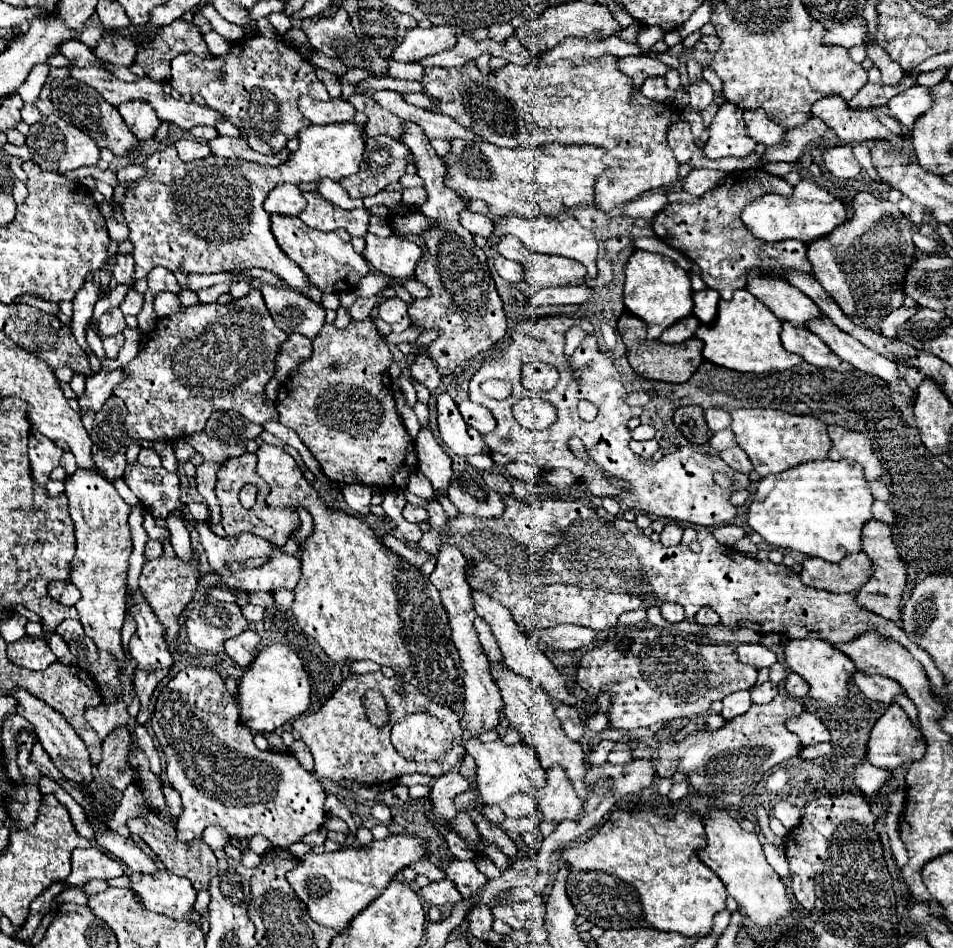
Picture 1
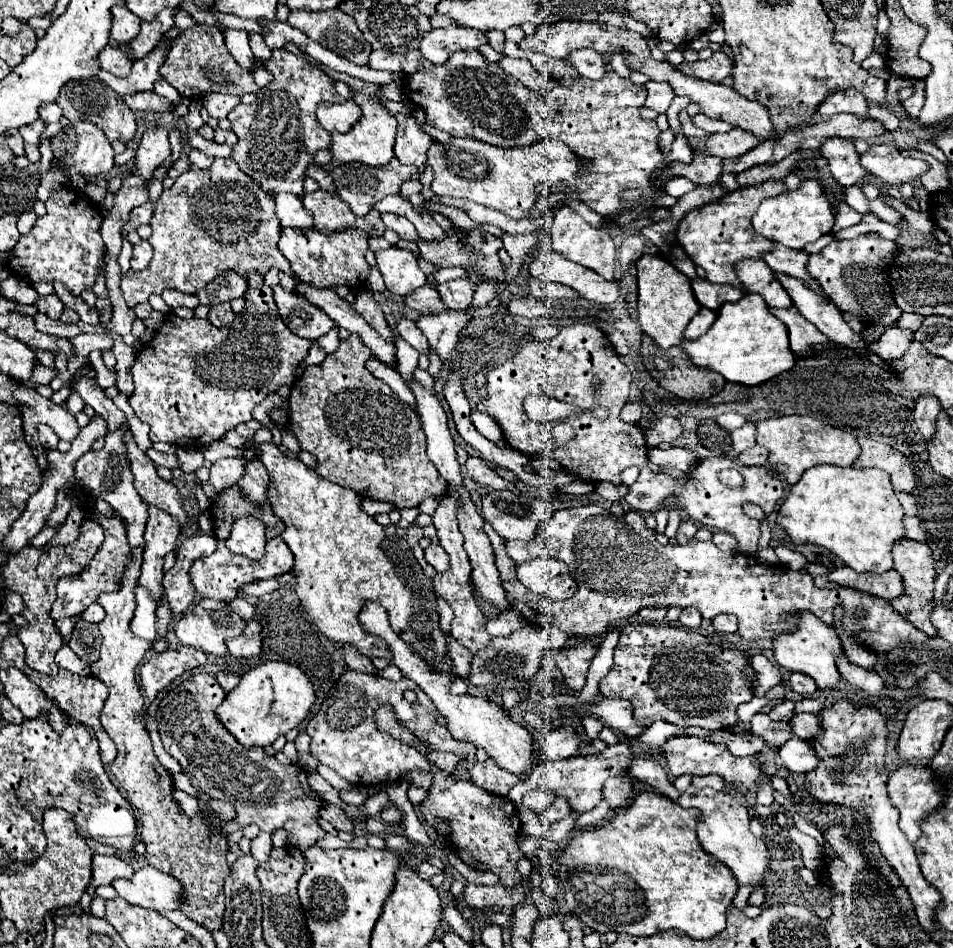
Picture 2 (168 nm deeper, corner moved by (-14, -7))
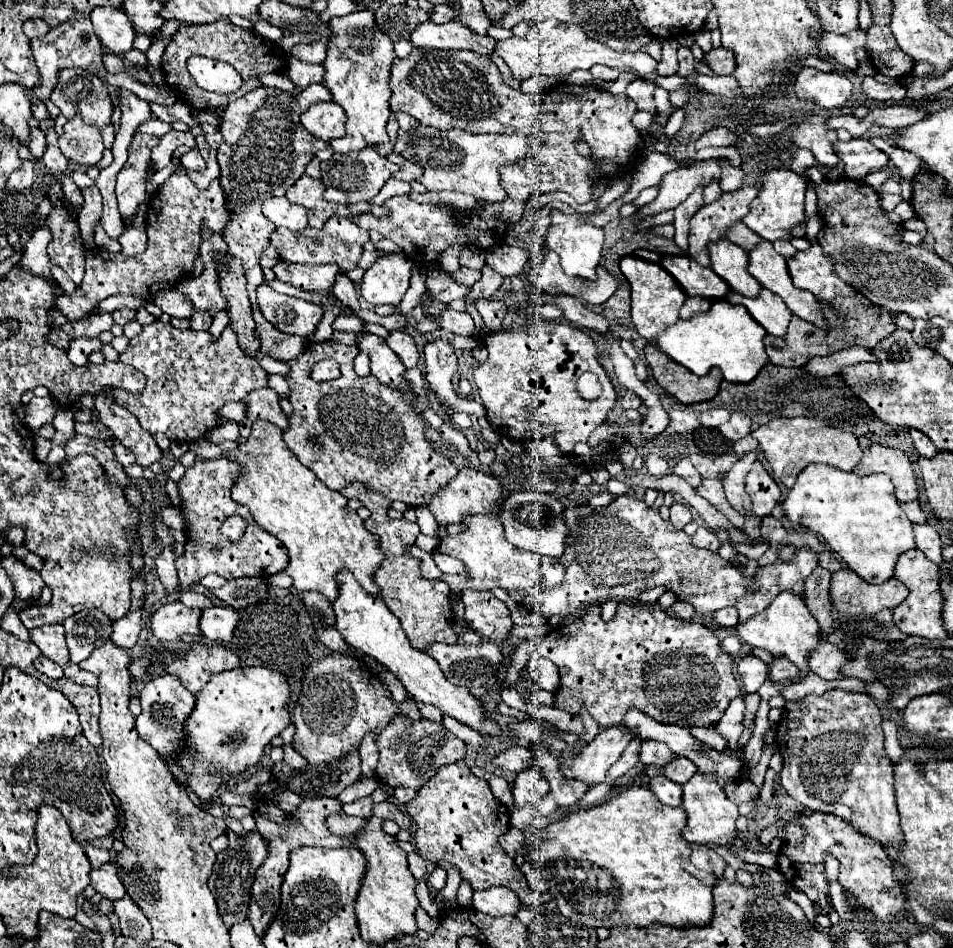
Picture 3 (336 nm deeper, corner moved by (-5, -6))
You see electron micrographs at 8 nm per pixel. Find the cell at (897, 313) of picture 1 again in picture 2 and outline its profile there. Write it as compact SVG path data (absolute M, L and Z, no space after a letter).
M892 326L878 340L870 342L870 352L874 352L880 358L884 358L886 362L892 362L892 360L900 358L908 350L912 340L914 338L912 338L910 330L902 330L898 326Z

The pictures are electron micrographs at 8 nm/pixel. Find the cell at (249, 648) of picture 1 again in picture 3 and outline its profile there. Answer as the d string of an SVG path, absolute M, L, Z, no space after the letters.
M213 605L205 607L201 611L201 633L211 639L213 643L227 643L233 637L233 629L239 621L239 613L225 605Z

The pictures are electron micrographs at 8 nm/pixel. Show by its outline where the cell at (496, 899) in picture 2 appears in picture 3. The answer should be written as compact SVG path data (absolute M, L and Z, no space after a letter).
M491 887L483 891L475 891L473 907L489 917L515 916L523 907L519 897L507 887Z

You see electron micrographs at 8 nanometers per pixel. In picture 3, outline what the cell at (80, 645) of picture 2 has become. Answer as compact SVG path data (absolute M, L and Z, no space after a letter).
M85 609L63 621L73 663L85 661L91 651L103 647L113 631L113 621L101 609Z

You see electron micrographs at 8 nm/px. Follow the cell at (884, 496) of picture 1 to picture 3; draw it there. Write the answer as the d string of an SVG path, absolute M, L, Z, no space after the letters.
M911 501L911 503L901 503L901 509L905 511L905 515L909 517L909 521L913 523L925 523L927 521L927 515L923 513L923 509L919 507L917 501Z

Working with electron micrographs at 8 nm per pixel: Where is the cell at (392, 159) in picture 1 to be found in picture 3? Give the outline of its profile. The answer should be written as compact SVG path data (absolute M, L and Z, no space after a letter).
M365 147L361 151L351 151L345 155L335 153L329 161L321 163L321 181L325 185L323 197L327 201L343 203L343 205L351 205L357 201L371 201L381 191L385 181L397 171L399 171L397 165L393 165L389 159L381 157L377 151L373 151L369 147Z

